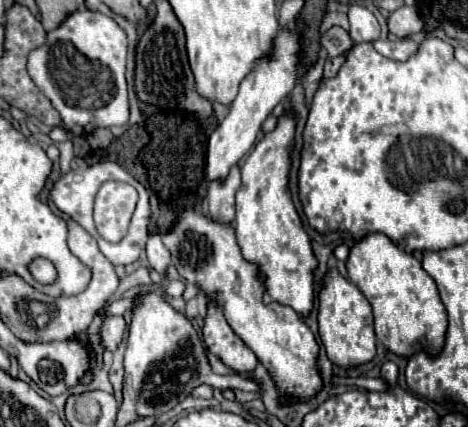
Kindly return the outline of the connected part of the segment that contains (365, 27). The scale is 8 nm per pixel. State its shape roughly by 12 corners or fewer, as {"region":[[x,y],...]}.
{"region":[[350,5],[350,35],[376,41],[380,25],[366,7]]}

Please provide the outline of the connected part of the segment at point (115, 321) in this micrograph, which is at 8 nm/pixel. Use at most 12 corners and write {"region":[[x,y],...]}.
{"region":[[106,317],[100,325],[100,343],[106,351],[116,351],[126,321]]}

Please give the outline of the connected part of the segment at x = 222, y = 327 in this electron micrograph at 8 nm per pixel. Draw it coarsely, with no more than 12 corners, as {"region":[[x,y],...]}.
{"region":[[208,299],[204,343],[226,367],[252,373],[256,355]]}

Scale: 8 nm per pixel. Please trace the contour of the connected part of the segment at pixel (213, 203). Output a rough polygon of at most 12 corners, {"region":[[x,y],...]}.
{"region":[[232,167],[224,183],[208,189],[210,217],[234,221],[234,195],[242,187],[240,169]]}

